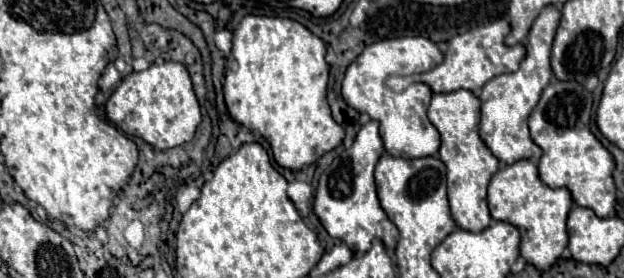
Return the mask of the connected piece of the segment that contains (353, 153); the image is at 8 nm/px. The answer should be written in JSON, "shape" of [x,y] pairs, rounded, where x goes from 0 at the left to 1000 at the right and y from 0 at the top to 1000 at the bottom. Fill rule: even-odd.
{"shape":[[[595,432],[572,475],[566,525],[553,540],[543,568],[537,568],[530,597],[514,626],[505,683],[502,763],[508,770],[511,799],[518,806],[518,820],[530,856],[543,856],[546,871],[553,871],[569,921],[588,906],[588,892],[595,892],[595,871],[601,856],[607,856],[614,885],[627,906],[639,856],[636,813],[620,784],[620,770],[607,741],[604,691],[601,691],[598,604],[611,554],[614,532],[611,532],[607,446]]]}

